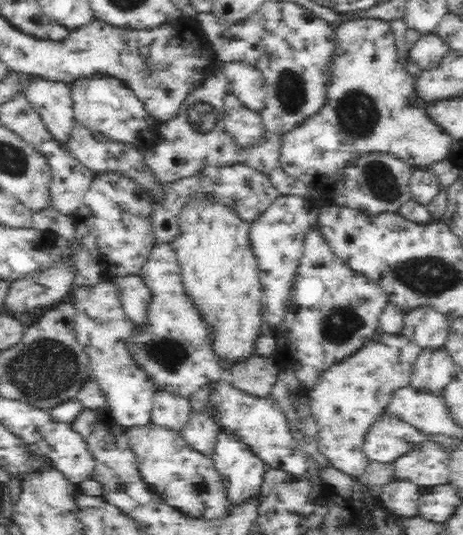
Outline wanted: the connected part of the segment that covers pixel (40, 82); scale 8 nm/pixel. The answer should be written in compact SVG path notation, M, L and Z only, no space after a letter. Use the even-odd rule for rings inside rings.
M32 75L28 83L21 87L21 91L40 116L53 140L66 146L77 124L70 84Z

